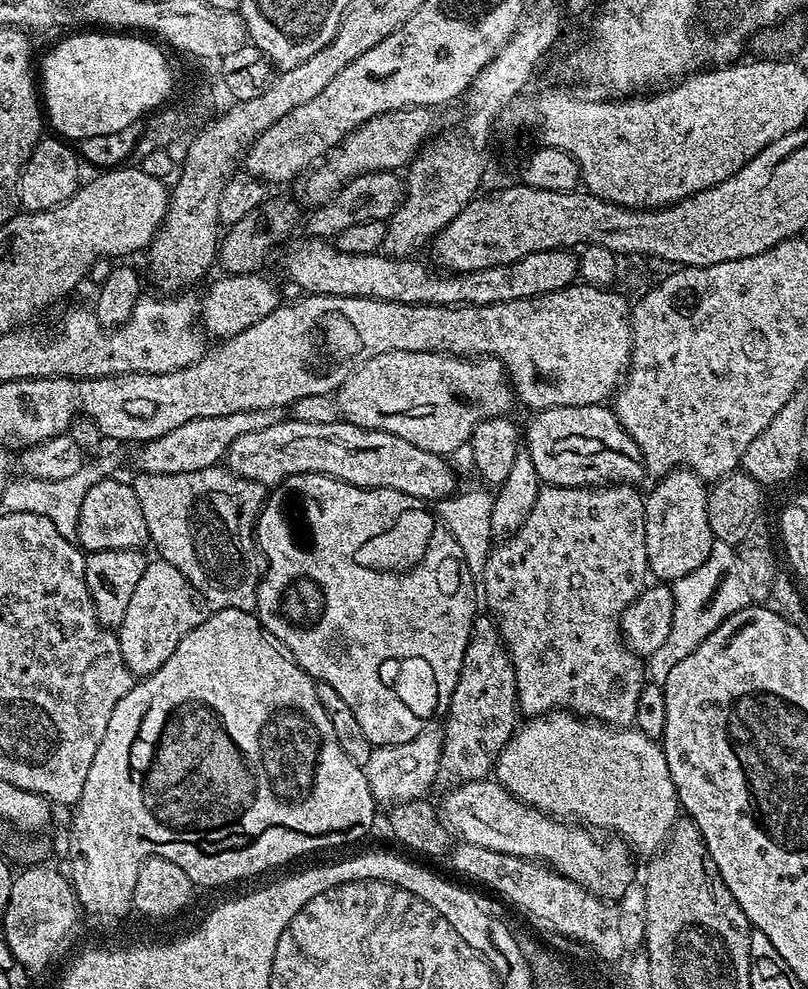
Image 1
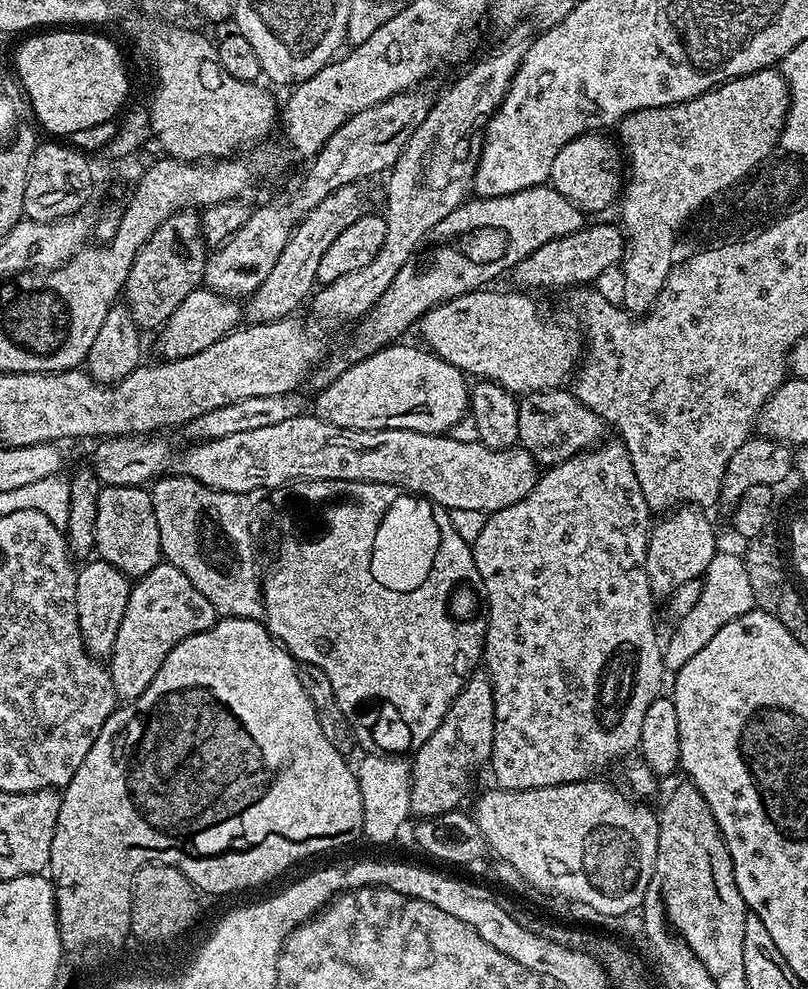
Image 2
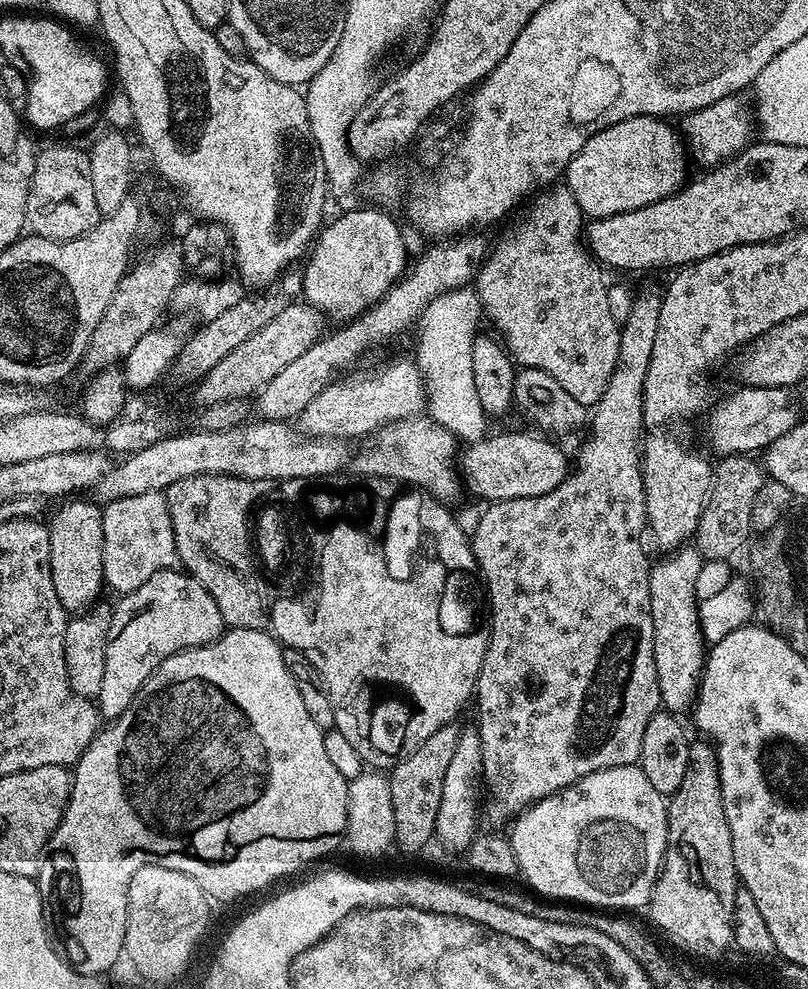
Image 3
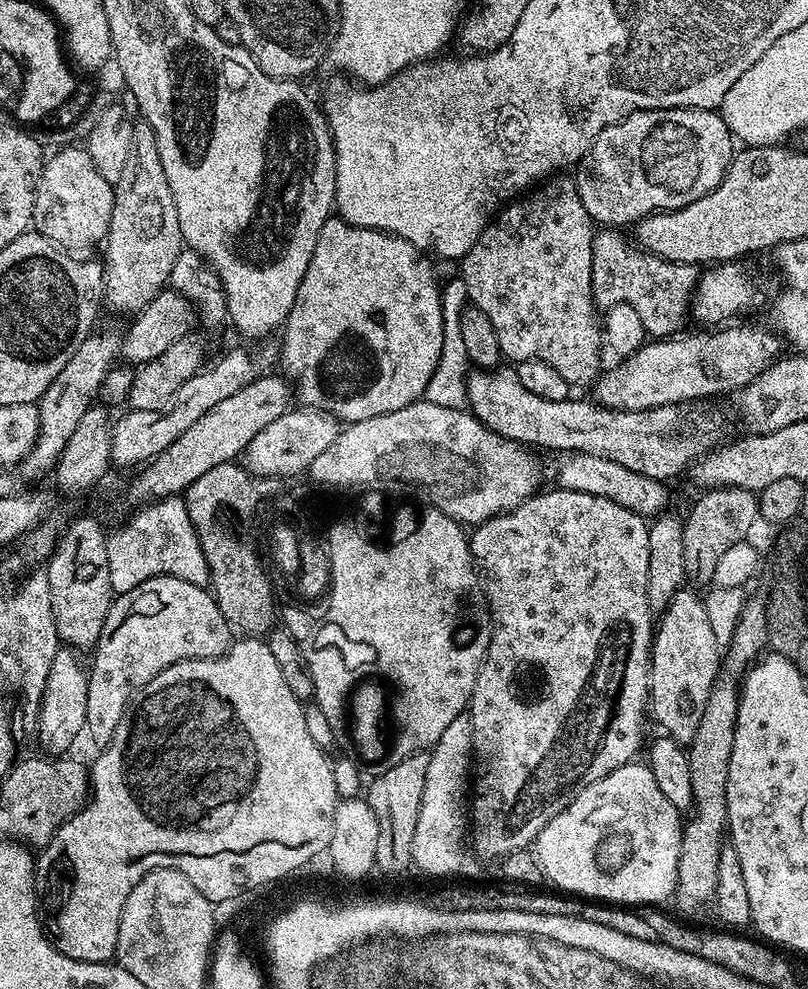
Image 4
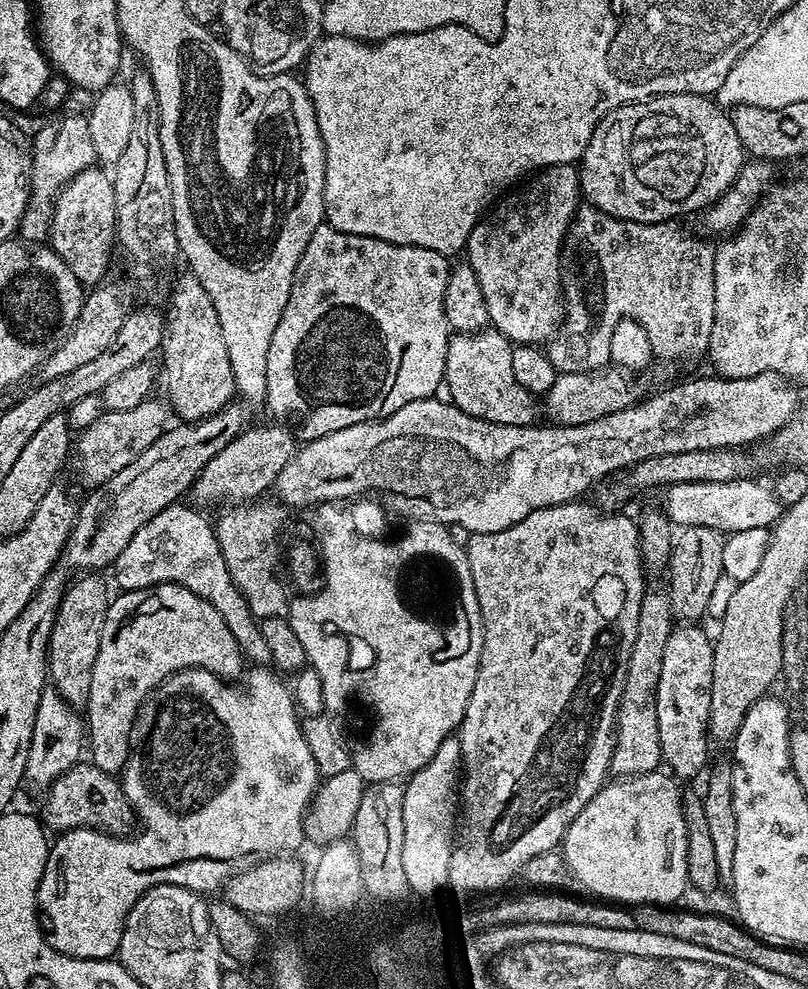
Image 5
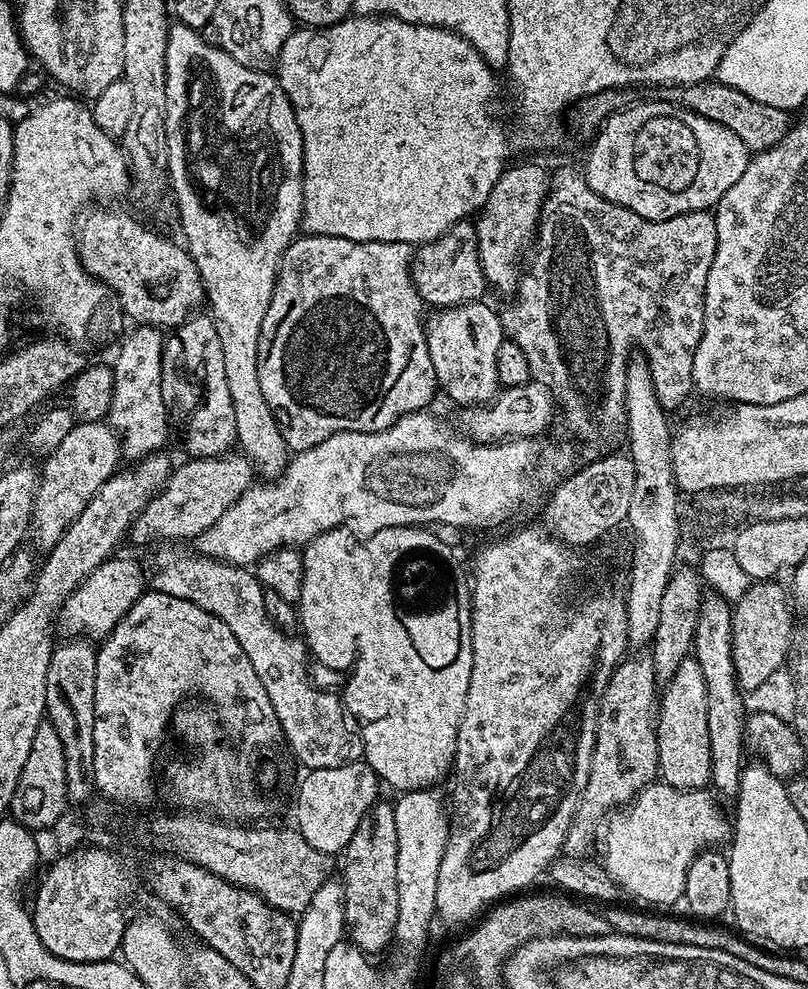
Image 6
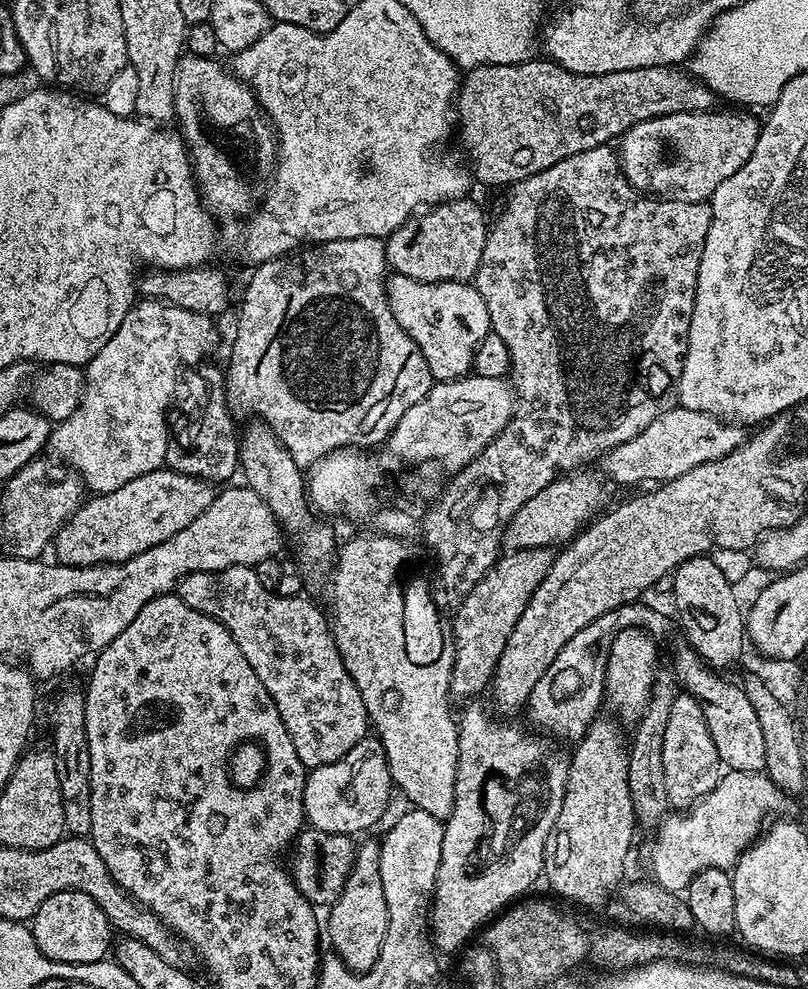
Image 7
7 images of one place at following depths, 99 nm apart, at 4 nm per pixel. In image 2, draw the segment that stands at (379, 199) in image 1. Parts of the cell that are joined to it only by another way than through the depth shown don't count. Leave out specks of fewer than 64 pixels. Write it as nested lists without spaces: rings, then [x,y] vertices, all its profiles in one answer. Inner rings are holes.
[[[357,182],[326,194],[326,198],[322,198],[322,202],[318,202],[318,206],[314,206],[314,210],[310,210],[310,214],[293,228],[286,246],[282,246],[282,254],[278,254],[278,262],[274,262],[274,270],[270,270],[266,282],[262,282],[243,305],[242,316],[248,324],[287,320],[304,299],[305,303],[313,295],[318,284],[318,265],[322,262],[322,254],[330,250],[330,242],[334,242],[346,226],[369,215],[368,192],[364,187],[363,183]]]

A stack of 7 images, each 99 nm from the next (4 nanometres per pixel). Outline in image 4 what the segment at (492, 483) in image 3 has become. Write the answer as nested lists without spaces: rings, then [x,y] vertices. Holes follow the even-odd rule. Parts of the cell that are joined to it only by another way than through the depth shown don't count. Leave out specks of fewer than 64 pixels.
[[[570,452],[560,454],[556,460],[556,484],[557,489],[565,492],[585,492],[602,498],[610,498],[622,506],[626,506],[631,512],[636,512],[645,518],[655,518],[665,511],[668,504],[669,485],[662,480],[646,478],[642,474],[634,474],[634,470],[626,470],[613,460],[598,458],[594,454],[585,452]]]

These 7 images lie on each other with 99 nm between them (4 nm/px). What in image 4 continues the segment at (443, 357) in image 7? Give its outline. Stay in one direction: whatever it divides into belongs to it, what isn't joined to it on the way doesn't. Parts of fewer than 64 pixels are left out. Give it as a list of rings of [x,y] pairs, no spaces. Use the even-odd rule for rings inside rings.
[[[500,366],[495,370],[472,370],[465,382],[467,407],[473,416],[492,432],[497,432],[502,438],[513,440],[533,449],[549,448],[552,454],[567,454],[570,452],[585,452],[594,454],[598,458],[606,458],[626,466],[626,470],[634,470],[634,474],[642,474],[646,478],[654,478],[665,482],[672,479],[680,471],[687,469],[692,461],[711,452],[725,439],[724,416],[722,413],[712,412],[711,403],[696,402],[691,406],[682,404],[667,404],[650,410],[637,412],[619,412],[613,408],[603,408],[600,404],[588,400],[551,400],[538,398],[538,394],[530,394],[522,382],[518,382],[515,367]]]

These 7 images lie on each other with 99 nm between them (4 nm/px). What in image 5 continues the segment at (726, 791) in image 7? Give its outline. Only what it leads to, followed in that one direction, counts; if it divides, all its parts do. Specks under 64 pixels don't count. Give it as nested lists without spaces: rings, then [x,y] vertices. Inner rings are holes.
[[[664,770],[643,772],[640,776],[626,776],[613,779],[613,781],[613,784],[612,781],[605,783],[600,792],[594,794],[594,798],[590,798],[590,802],[586,802],[586,806],[580,811],[578,818],[574,818],[574,822],[570,822],[562,841],[564,863],[566,863],[567,869],[574,877],[574,880],[577,880],[582,887],[589,888],[593,892],[593,894],[591,893],[593,897],[603,898],[608,902],[627,902],[632,906],[641,904],[675,905],[679,901],[676,899],[683,894],[684,888],[689,887],[688,870],[684,867],[684,859],[686,858],[686,822],[680,805],[682,794],[680,790],[676,790],[677,781]]]

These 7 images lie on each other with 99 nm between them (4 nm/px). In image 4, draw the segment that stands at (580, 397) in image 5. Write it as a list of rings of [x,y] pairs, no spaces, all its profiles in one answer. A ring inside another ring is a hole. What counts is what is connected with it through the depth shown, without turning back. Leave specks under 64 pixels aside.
[[[732,326],[700,330],[697,336],[680,334],[675,338],[644,342],[631,356],[623,357],[613,368],[605,367],[596,377],[595,403],[619,412],[637,412],[667,404],[704,402],[712,398],[708,396],[724,396],[727,392],[739,393],[781,355],[781,341],[777,333],[767,327],[728,327]]]

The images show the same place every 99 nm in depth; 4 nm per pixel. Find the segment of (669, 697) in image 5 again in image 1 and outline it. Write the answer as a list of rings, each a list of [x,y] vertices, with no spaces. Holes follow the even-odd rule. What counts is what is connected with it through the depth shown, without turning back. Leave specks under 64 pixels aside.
[[[678,468],[655,481],[652,493],[644,496],[646,558],[648,571],[657,581],[675,582],[690,570],[698,570],[710,554],[714,537],[708,521],[708,493],[705,481],[689,468]]]

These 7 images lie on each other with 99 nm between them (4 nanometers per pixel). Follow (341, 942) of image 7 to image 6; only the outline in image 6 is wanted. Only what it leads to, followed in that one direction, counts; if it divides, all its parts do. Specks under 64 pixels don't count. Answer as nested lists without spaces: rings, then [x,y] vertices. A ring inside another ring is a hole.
[[[377,802],[358,822],[354,838],[350,838],[342,853],[344,859],[344,926],[349,941],[365,954],[380,952],[393,943],[395,922],[398,920],[398,822],[394,822],[394,807],[391,803]]]

